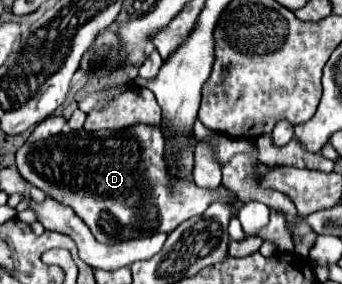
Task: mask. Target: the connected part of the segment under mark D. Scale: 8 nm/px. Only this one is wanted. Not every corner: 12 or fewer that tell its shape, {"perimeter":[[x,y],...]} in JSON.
{"perimeter":[[160,127],[22,145],[20,175],[98,241],[168,233],[220,185],[166,175]]}

